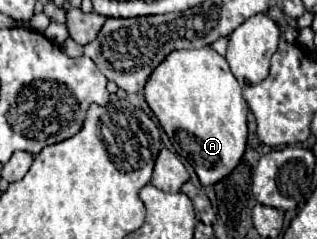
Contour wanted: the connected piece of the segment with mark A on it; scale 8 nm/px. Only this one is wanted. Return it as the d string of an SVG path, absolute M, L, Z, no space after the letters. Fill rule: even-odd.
M211 46L173 50L151 72L143 94L175 152L193 166L203 186L219 182L239 164L247 144L249 108L241 96L241 84L231 74L227 60ZM177 130L185 130L187 138L175 138Z

